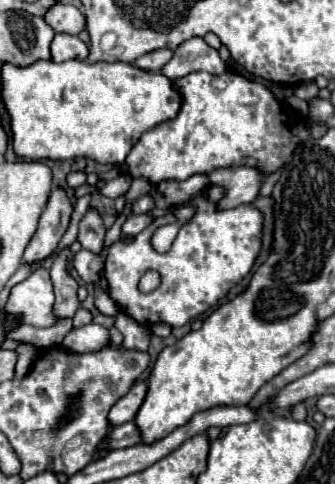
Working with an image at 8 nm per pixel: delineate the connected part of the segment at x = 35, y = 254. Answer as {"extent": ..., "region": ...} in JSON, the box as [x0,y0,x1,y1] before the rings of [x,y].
{"extent":[23,189,73,263],"region":[[[55,189],[49,197],[49,203],[47,203],[41,219],[39,219],[37,233],[25,247],[23,259],[27,263],[45,259],[57,249],[63,233],[69,227],[71,213],[73,213],[73,205],[69,203],[67,195],[63,193],[63,189]]]}

